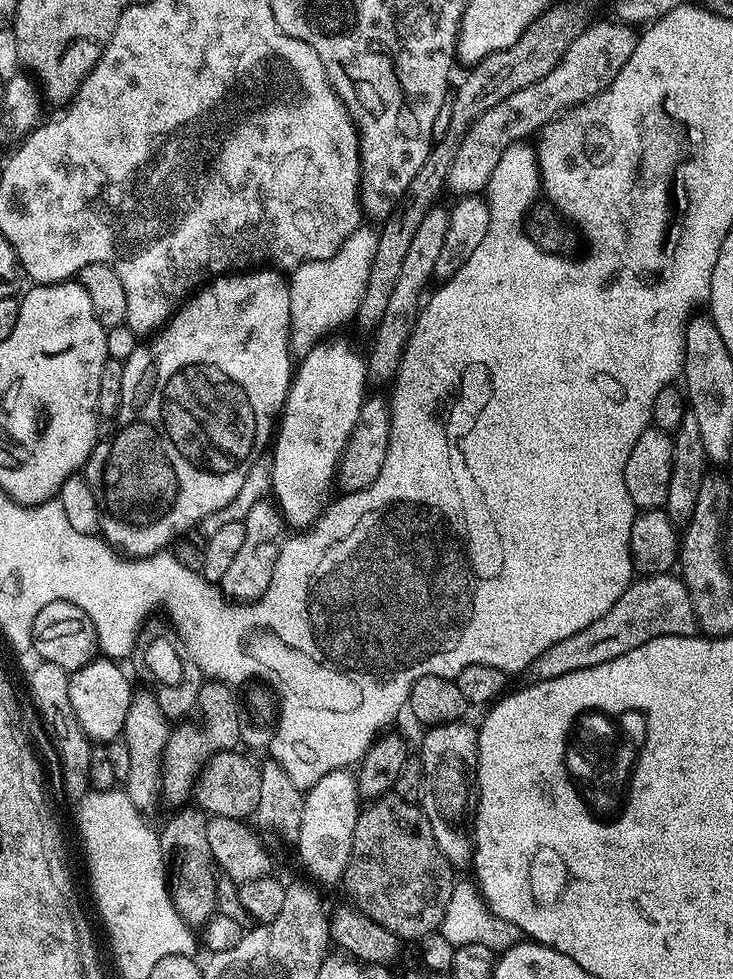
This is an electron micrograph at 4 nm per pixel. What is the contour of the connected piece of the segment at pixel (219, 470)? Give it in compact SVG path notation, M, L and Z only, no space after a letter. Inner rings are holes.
M245 270L239 274L217 276L205 283L195 294L188 297L177 308L171 320L155 333L148 345L137 346L134 354L124 361L122 376L122 402L118 415L128 428L120 428L108 441L97 443L96 449L88 457L88 463L82 469L82 475L94 491L96 499L100 501L101 509L107 519L102 524L102 536L107 543L115 546L121 553L131 557L152 556L167 549L168 543L175 538L176 532L184 532L194 524L199 525L207 516L222 510L238 489L242 487L250 466L256 459L265 455L270 441L274 436L274 429L278 424L278 417L284 411L284 401L288 399L288 389L292 386L294 375L294 353L289 347L291 338L290 322L290 290L289 281L276 270Z

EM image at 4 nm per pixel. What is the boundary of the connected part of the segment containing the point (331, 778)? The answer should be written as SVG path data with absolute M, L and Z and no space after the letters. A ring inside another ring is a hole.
M347 769L324 775L305 793L302 822L296 833L298 852L304 868L320 884L339 885L353 846L354 828L360 809L360 795L355 775Z

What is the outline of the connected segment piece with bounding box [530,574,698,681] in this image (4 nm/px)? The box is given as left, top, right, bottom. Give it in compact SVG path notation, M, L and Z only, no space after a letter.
M679 575L636 578L602 618L594 618L586 630L578 630L578 634L570 634L570 638L562 638L562 642L554 642L554 646L542 650L542 654L532 660L531 679L562 678L562 674L574 674L574 670L586 670L622 658L622 654L630 654L630 650L642 646L642 642L663 636L695 636L697 632L694 606Z

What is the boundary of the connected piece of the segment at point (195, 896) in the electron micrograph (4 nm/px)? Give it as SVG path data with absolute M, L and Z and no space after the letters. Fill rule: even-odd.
M185 806L173 811L172 816L159 829L161 850L170 857L170 891L172 905L189 928L203 929L217 915L217 881L218 869L214 854L210 854L210 842L206 838L206 826L210 819L209 813L196 806Z

